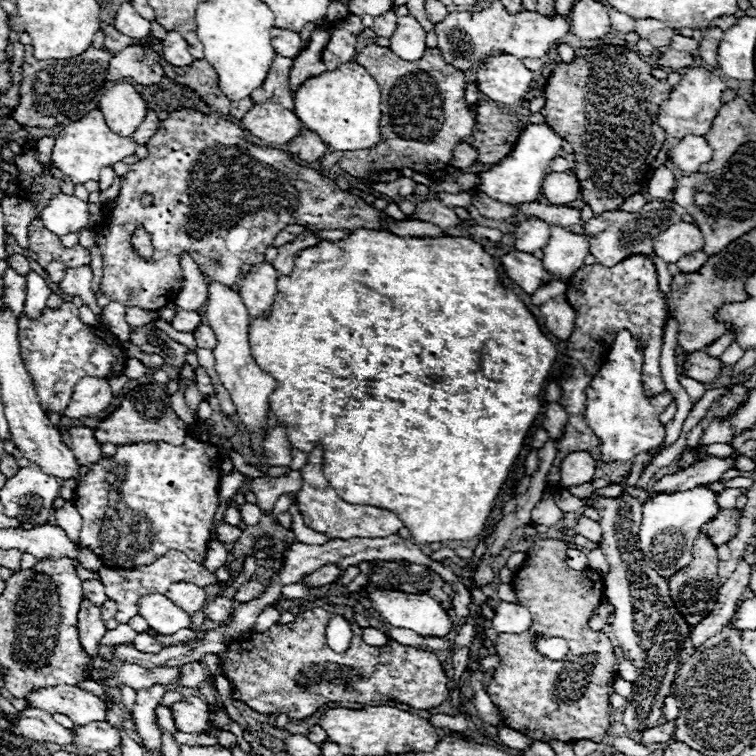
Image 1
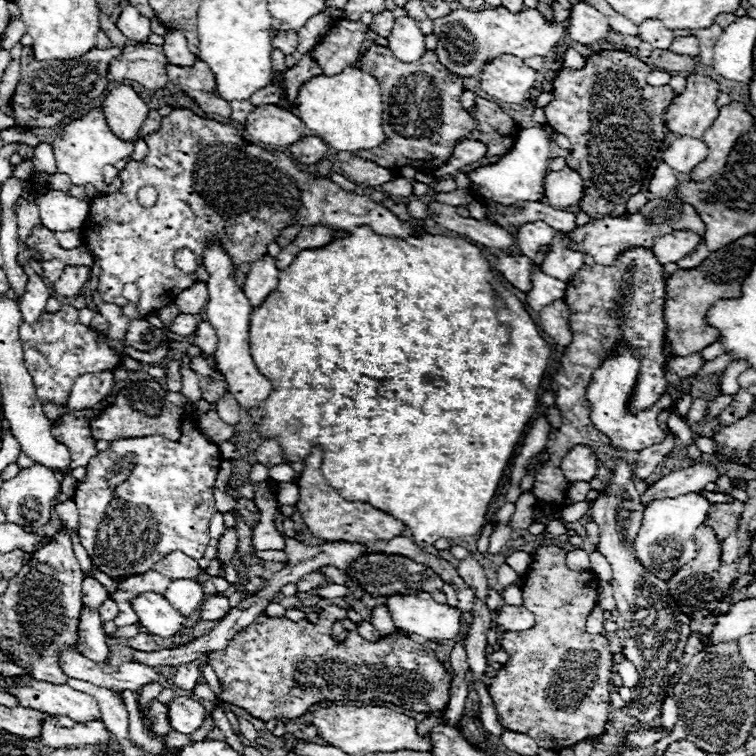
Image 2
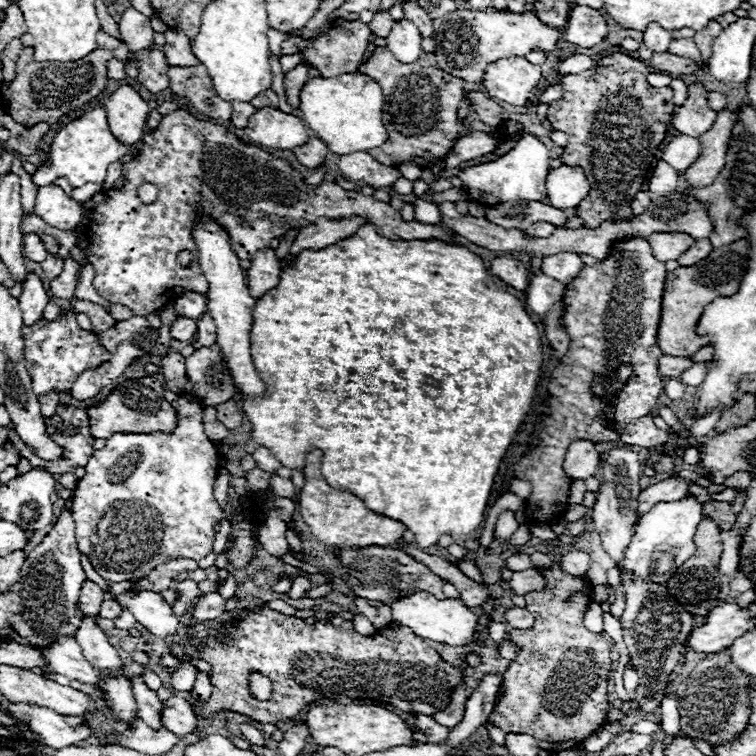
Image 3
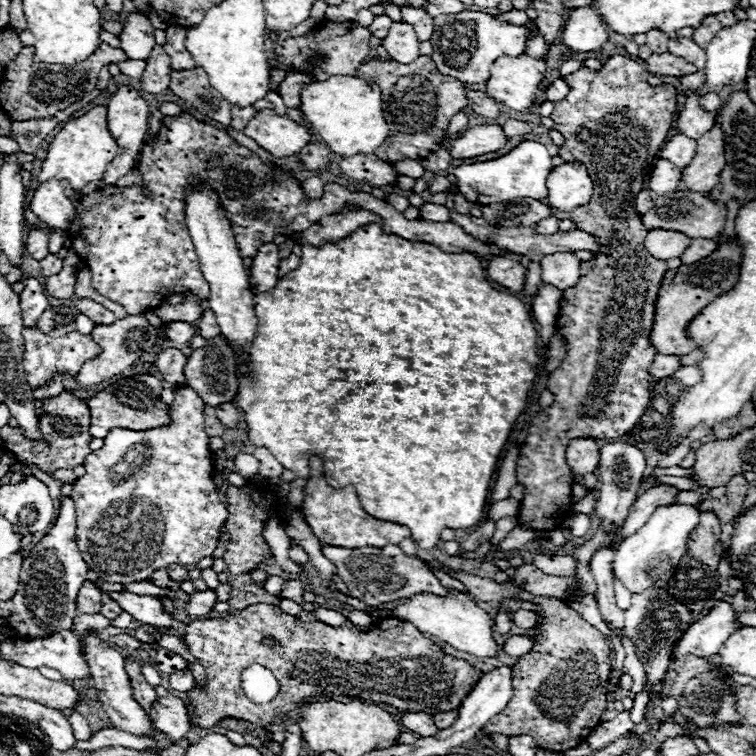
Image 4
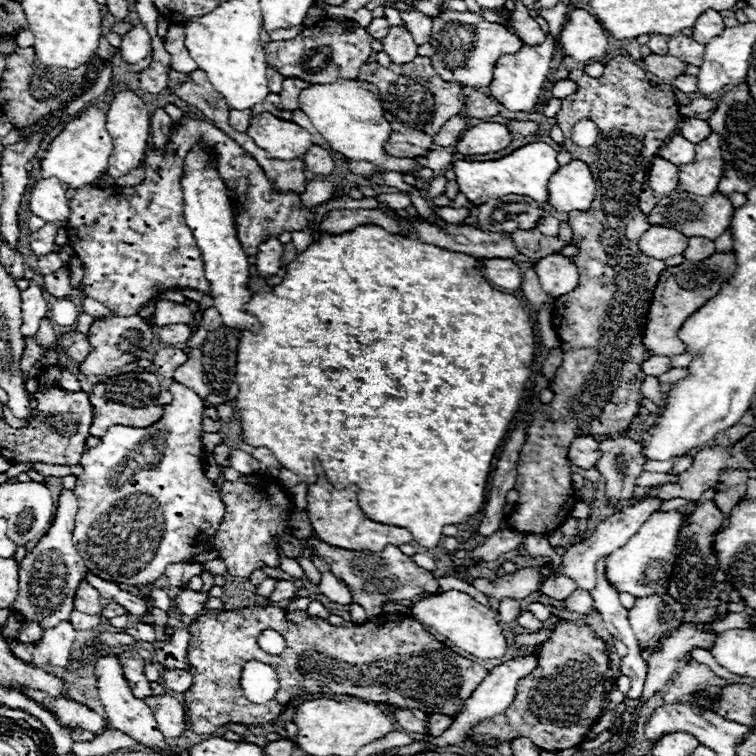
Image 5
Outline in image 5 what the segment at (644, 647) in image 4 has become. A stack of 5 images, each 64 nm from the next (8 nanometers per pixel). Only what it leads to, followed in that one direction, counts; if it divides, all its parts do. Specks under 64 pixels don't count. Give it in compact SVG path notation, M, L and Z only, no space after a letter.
M670 594L646 596L646 598L636 598L636 604L634 604L634 608L630 608L628 618L630 618L630 626L638 638L638 644L640 646L654 646L662 634L678 628L684 622L684 608Z

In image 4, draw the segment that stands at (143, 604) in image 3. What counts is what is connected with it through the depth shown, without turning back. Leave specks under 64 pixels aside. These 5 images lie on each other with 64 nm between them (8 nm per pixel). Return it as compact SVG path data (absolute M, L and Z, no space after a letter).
M106 592L114 602L122 606L134 620L156 628L162 632L172 626L172 616L162 610L162 604L156 596L138 596L132 592Z

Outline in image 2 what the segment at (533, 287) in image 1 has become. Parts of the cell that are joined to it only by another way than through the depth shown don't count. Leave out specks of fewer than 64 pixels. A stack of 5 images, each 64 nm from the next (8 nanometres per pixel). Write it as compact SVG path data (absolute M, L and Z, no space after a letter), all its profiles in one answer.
M504 256L498 258L494 268L516 288L520 288L522 292L528 292L532 288L530 284L530 268L532 268L532 260L526 256Z

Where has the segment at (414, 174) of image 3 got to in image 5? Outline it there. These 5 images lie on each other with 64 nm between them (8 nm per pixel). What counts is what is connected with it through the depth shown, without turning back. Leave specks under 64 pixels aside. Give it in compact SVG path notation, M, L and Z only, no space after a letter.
M336 80L334 84L312 84L300 94L300 110L310 118L314 128L328 140L330 148L352 160L366 160L384 170L410 172L418 164L410 158L394 158L386 154L384 144L392 134L390 122L384 118L378 88L362 80Z

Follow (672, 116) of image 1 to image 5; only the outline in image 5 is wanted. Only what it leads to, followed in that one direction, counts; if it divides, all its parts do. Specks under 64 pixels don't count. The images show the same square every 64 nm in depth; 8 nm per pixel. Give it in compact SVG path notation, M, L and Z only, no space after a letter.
M684 118L678 128L680 128L680 134L692 144L698 144L710 136L710 126L706 124L706 120L700 120L700 118Z

